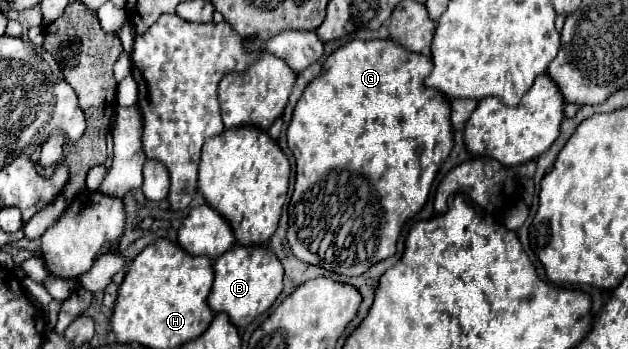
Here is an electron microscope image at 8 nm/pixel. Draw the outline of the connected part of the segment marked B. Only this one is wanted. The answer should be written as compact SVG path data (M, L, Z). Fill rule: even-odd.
M236 244L214 262L214 288L208 304L214 312L226 312L236 328L246 328L260 314L264 314L280 296L284 282L284 266L280 258L264 246Z

